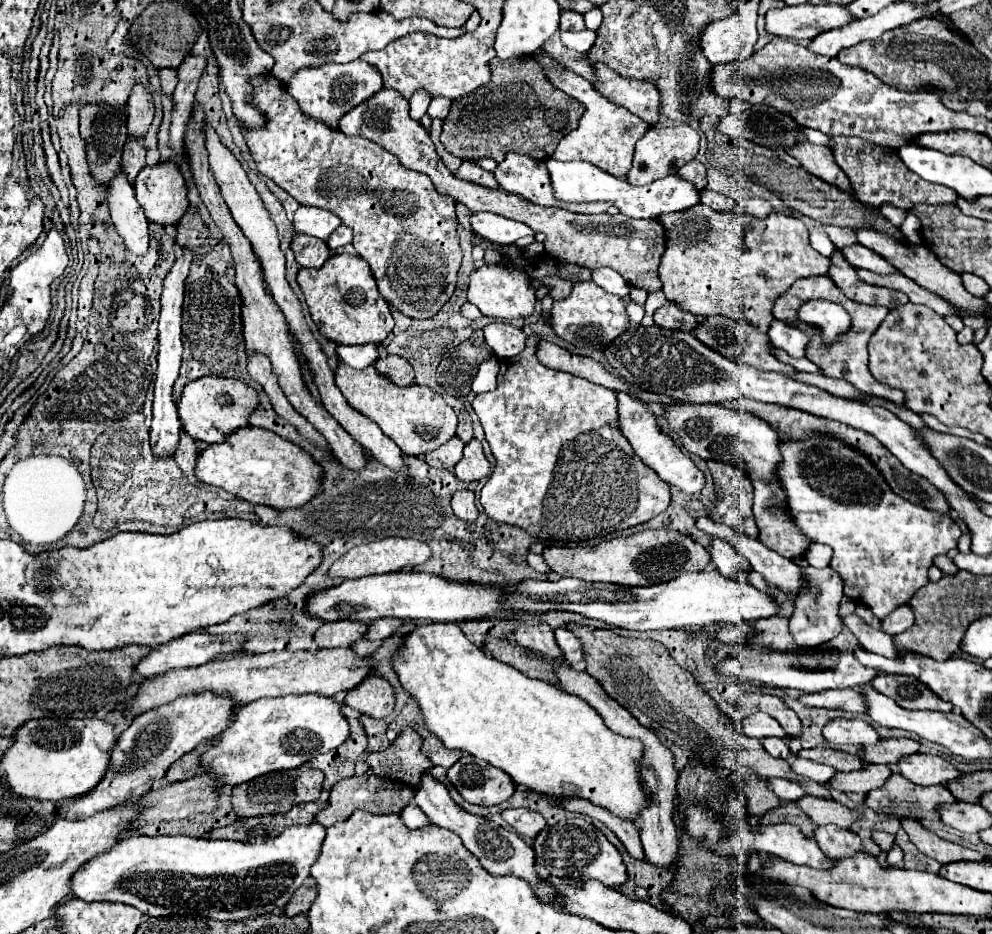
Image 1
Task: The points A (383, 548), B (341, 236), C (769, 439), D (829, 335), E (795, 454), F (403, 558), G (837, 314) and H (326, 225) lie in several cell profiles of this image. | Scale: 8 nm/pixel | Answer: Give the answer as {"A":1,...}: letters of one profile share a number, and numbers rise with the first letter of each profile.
{"A":1,"B":2,"C":3,"D":4,"E":5,"F":1,"G":4,"H":6}

